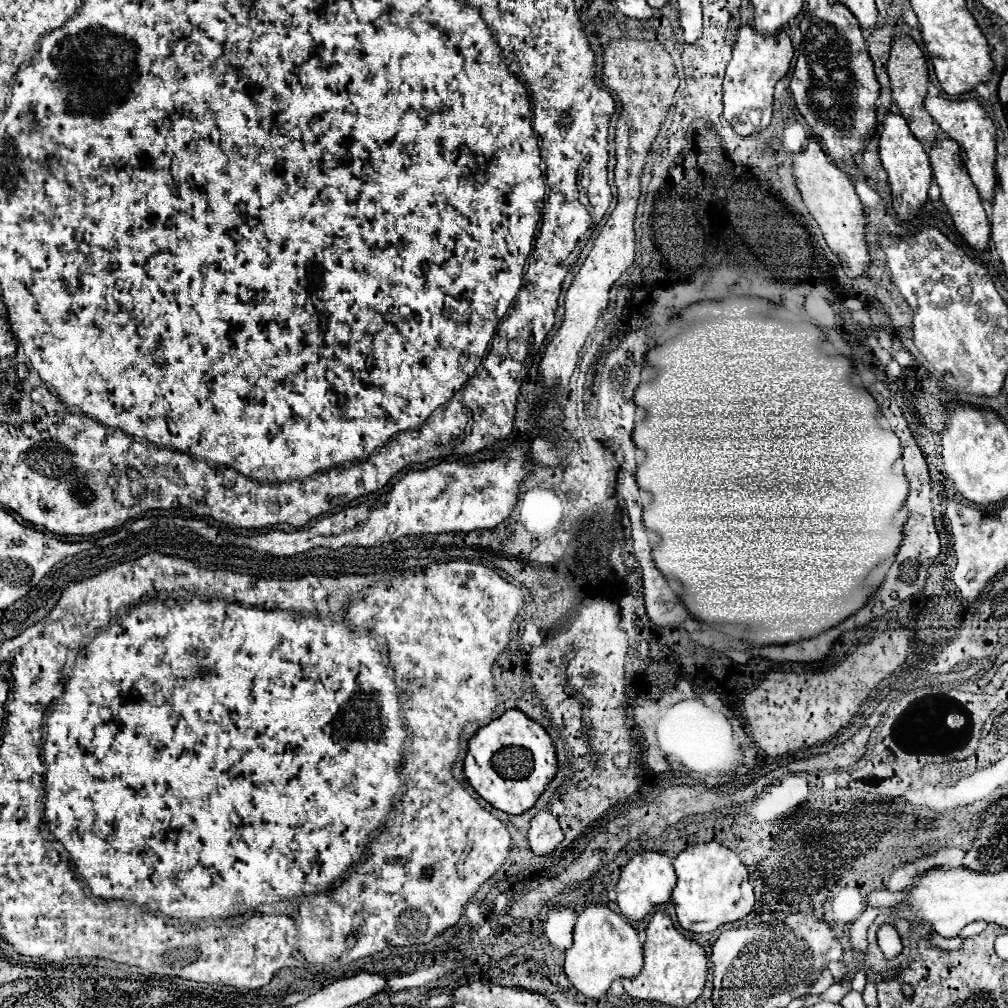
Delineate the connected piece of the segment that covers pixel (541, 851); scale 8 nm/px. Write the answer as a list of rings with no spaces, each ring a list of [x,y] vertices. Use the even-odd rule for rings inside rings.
[[[548,810],[538,812],[532,818],[528,840],[530,840],[532,852],[538,856],[546,856],[546,854],[554,852],[556,846],[564,840],[564,832],[558,824],[558,818]]]

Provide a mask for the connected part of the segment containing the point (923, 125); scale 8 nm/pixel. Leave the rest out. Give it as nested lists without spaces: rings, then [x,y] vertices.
[[[908,36],[896,38],[892,42],[892,52],[890,52],[890,60],[886,68],[888,68],[888,76],[892,84],[892,100],[900,108],[902,118],[908,122],[912,134],[924,144],[934,142],[938,138],[940,128],[924,108],[924,98],[928,94],[928,64],[926,64],[924,52],[918,48],[918,44],[912,38]]]

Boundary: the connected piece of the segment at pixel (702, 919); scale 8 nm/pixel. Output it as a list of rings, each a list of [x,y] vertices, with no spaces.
[[[718,842],[694,844],[674,860],[678,882],[672,890],[678,924],[690,932],[714,932],[724,924],[746,918],[754,908],[754,890],[740,858]]]

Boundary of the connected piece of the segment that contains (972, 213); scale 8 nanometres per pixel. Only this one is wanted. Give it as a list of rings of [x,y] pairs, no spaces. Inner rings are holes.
[[[940,136],[934,144],[932,144],[932,152],[930,152],[930,164],[934,170],[934,178],[940,186],[940,194],[942,194],[942,202],[948,208],[948,214],[954,220],[956,230],[960,232],[960,236],[978,252],[988,250],[988,242],[990,242],[990,222],[986,216],[986,210],[982,206],[982,200],[978,196],[976,186],[970,180],[970,174],[962,162],[962,154],[960,148],[954,140],[948,140],[944,136]]]

